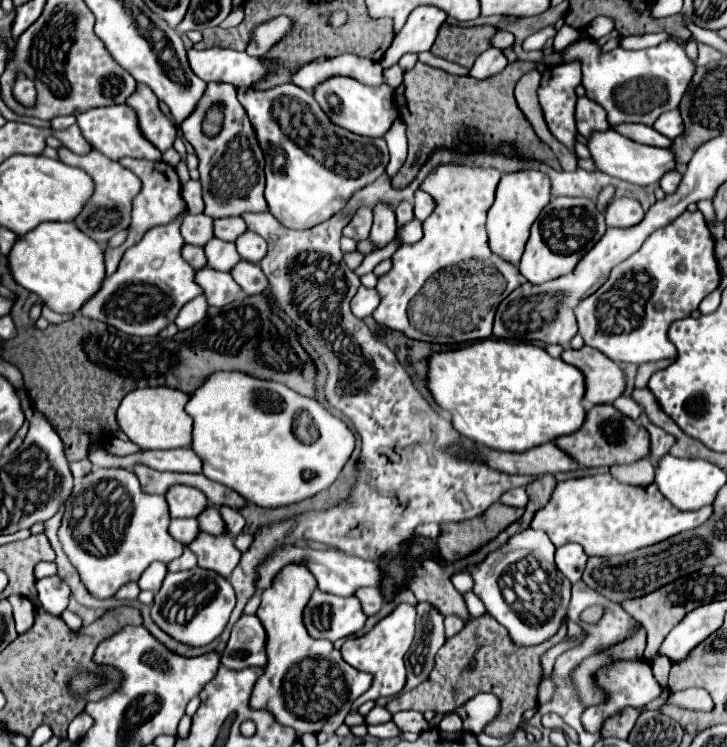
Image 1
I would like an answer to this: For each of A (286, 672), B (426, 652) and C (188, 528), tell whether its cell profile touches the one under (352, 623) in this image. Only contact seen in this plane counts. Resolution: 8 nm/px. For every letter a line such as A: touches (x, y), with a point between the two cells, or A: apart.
A: touches (304, 624)
B: apart
C: apart

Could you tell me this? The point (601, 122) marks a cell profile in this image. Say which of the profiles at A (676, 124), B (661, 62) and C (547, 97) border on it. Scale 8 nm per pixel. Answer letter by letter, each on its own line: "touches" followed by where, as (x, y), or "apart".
A: apart
B: touches (601, 106)
C: touches (574, 115)

